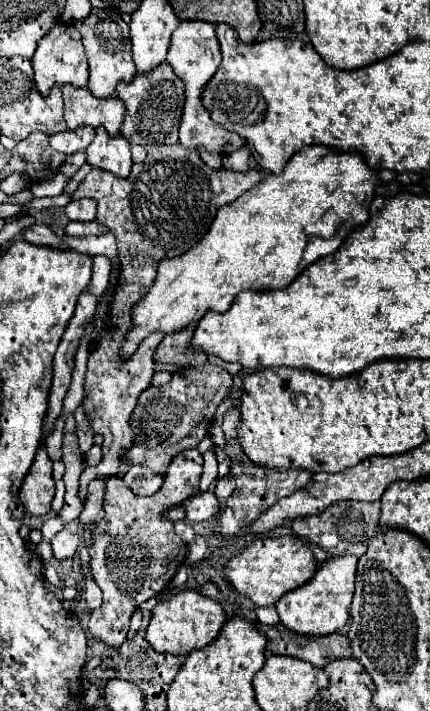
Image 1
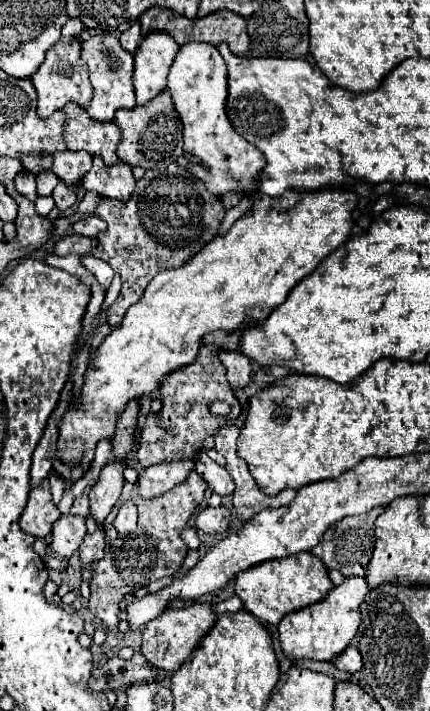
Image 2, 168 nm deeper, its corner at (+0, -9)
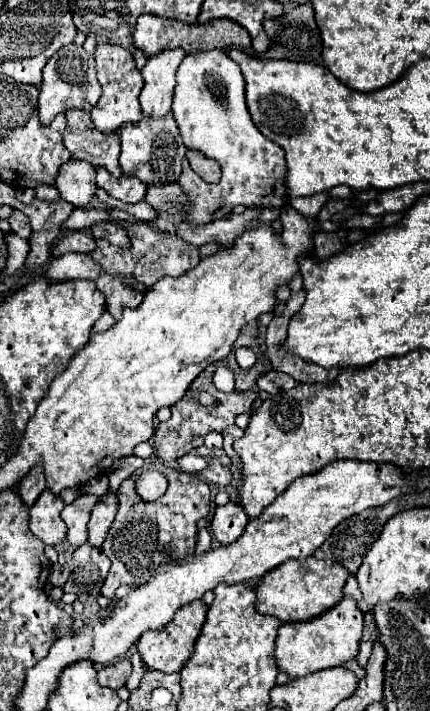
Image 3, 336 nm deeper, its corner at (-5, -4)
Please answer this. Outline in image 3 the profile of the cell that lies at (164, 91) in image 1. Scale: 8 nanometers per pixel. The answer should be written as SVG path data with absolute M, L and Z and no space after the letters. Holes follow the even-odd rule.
M168 112L164 118L144 116L140 122L122 124L120 138L122 138L120 166L124 174L136 176L144 184L168 184L180 178L180 162L186 154L186 146L178 132L178 124L172 112Z

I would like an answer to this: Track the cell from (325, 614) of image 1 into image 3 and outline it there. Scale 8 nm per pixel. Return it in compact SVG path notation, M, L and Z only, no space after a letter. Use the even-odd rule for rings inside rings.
M344 596L334 608L326 610L322 616L316 616L306 622L282 624L278 628L276 638L276 664L290 678L300 678L324 668L342 666L346 660L356 658L362 630L364 630L364 614L358 608L358 602L350 596Z

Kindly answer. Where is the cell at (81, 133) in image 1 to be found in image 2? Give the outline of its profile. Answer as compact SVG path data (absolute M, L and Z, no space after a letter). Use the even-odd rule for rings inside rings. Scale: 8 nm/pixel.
M61 151L53 155L51 171L69 187L77 187L91 169L91 155L85 151Z

